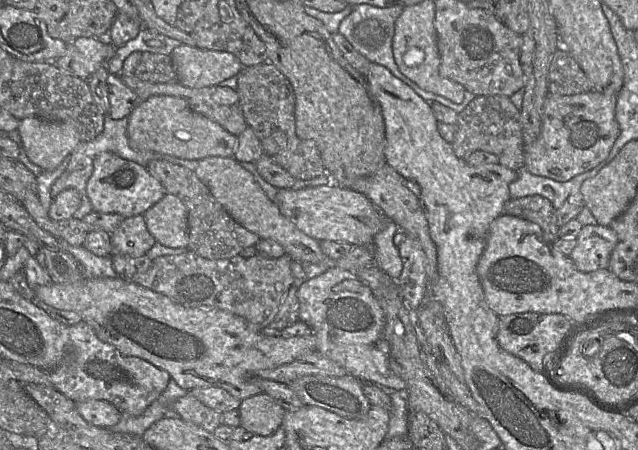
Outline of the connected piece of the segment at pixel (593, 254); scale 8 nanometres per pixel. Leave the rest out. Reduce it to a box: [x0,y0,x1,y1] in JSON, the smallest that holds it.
[569,225,617,272]

